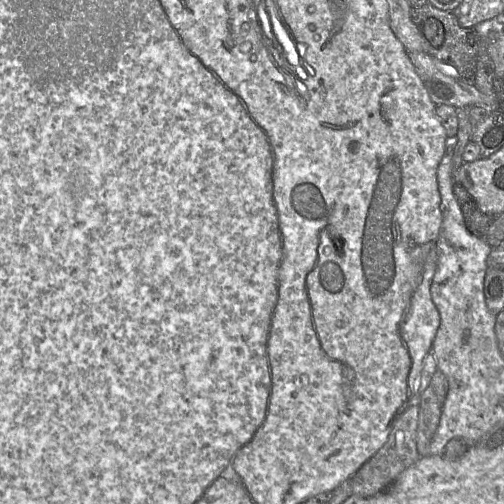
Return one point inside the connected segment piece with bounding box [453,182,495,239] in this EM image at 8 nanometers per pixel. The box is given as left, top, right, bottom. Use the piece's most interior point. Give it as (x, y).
(477, 223)

